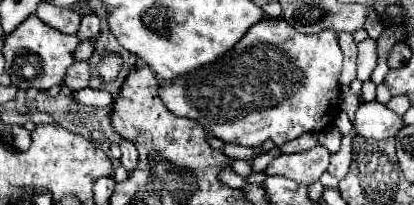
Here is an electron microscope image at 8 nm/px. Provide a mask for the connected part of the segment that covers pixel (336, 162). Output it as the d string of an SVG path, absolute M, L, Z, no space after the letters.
M344 137L340 151L338 153L332 153L330 167L328 167L328 173L334 175L336 179L346 177L348 167L350 167L350 161L352 161L352 153L350 151L352 151L352 139L350 137Z

